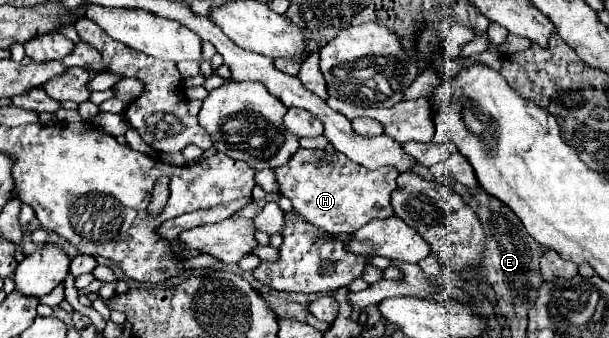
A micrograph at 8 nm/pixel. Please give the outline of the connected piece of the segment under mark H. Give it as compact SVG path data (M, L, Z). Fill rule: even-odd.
M299 148L299 152L295 152L291 156L291 160L287 164L283 164L281 168L275 170L277 174L277 182L281 188L281 194L287 196L295 210L313 226L317 226L319 230L327 232L327 234L353 234L355 230L359 230L361 226L365 226L371 220L385 220L393 214L391 210L391 192L397 188L397 176L399 172L395 168L379 168L369 172L367 168L361 168L359 164L353 164L345 154L335 152L333 156L327 154L325 150L303 150Z

